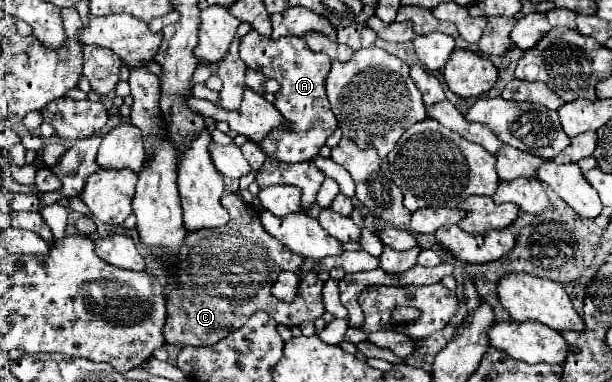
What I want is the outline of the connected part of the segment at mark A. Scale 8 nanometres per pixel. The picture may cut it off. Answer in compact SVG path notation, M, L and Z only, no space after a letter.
M251 30L241 40L239 56L247 64L247 68L257 70L265 78L275 78L281 86L275 94L273 104L277 110L281 110L287 126L283 126L283 130L271 130L267 138L255 144L265 154L271 154L271 158L279 158L281 162L307 162L309 158L319 154L319 148L337 128L337 120L325 96L325 78L331 68L331 58L327 58L327 54L311 52L303 38L285 36L275 42L255 30Z

